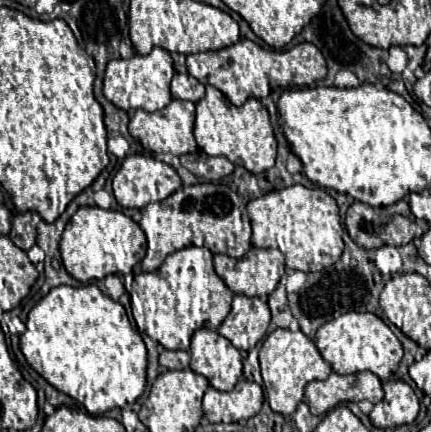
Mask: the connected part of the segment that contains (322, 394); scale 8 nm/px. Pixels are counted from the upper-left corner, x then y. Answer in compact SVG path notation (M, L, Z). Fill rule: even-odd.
M332 373L326 381L312 381L306 385L304 401L310 407L312 415L324 415L330 409L344 403L358 403L368 399L370 403L380 403L384 399L380 379L370 373L354 373L354 375L338 375Z

